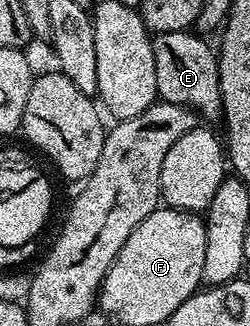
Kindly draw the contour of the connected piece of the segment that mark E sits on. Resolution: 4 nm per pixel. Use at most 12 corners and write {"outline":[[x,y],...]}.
{"outline":[[192,31],[153,38],[157,96],[222,117],[218,54]]}

